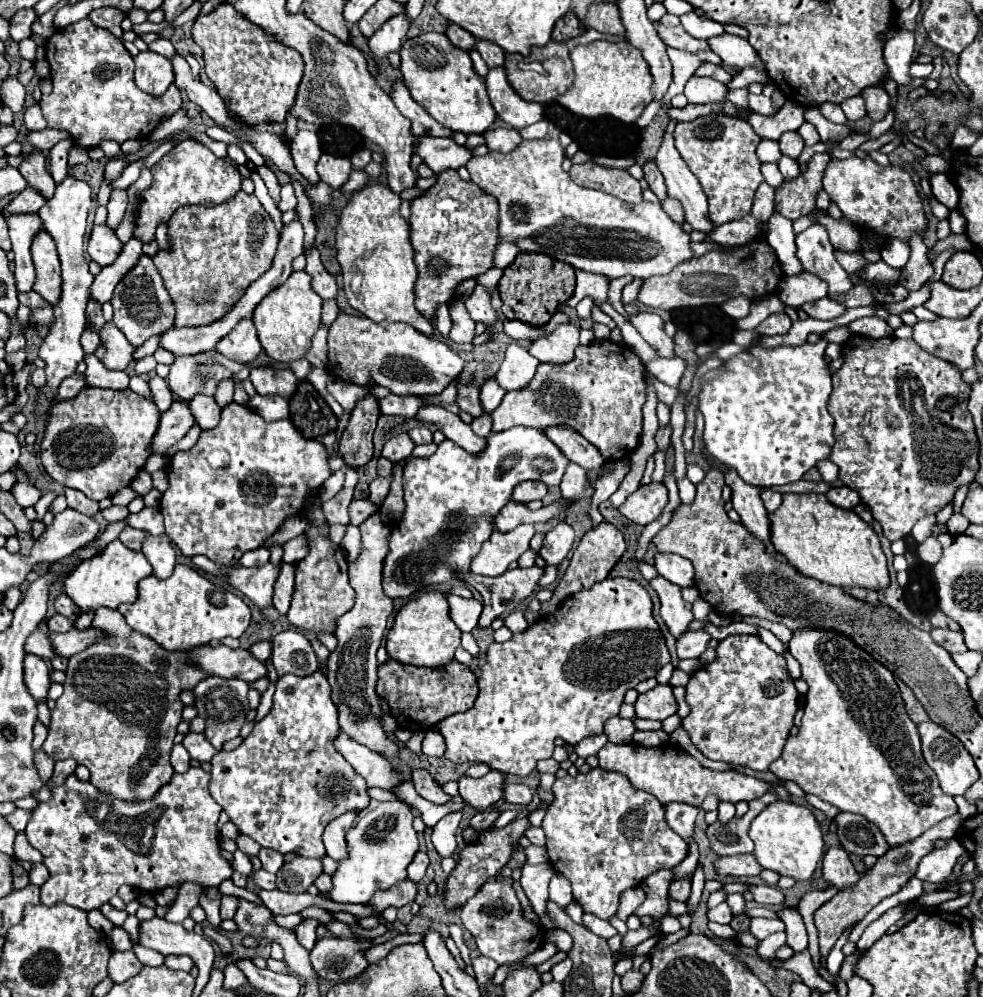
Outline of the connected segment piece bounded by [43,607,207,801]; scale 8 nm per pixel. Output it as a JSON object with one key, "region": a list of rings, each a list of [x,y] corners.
{"region":[[[99,607],[95,611],[93,627],[103,629],[107,637],[69,659],[69,667],[65,671],[67,679],[63,683],[65,691],[55,701],[55,709],[51,709],[49,737],[43,743],[43,751],[53,761],[75,759],[79,765],[85,765],[91,771],[89,781],[99,791],[109,793],[115,799],[147,801],[167,785],[175,773],[171,769],[169,755],[183,711],[179,693],[191,689],[207,675],[201,669],[197,671],[189,667],[183,651],[167,651],[149,637],[127,629],[127,623],[117,609]]]}

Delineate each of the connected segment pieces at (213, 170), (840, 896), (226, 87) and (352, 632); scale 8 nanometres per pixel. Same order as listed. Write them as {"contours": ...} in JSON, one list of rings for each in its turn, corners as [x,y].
{"contours":[[[[195,139],[179,141],[173,151],[163,155],[163,159],[151,169],[153,183],[143,193],[135,237],[141,237],[143,243],[155,239],[155,229],[159,221],[167,221],[179,207],[187,203],[199,205],[217,205],[231,199],[241,189],[241,175],[233,163],[213,155],[203,143]]],[[[951,815],[947,819],[943,819],[941,823],[937,823],[935,827],[927,829],[927,833],[923,833],[923,837],[919,837],[917,841],[911,841],[907,845],[899,845],[899,849],[891,849],[887,855],[883,855],[875,867],[871,869],[871,873],[863,875],[859,879],[859,883],[853,889],[845,889],[839,891],[831,901],[827,901],[823,907],[819,907],[815,911],[815,927],[819,933],[819,949],[821,949],[821,963],[827,969],[827,955],[833,949],[835,941],[841,937],[841,931],[845,931],[845,927],[859,923],[879,901],[883,901],[885,897],[897,893],[915,873],[915,865],[919,863],[919,857],[923,857],[927,851],[933,849],[933,841],[935,839],[949,839],[955,835],[955,829],[959,827],[961,815]]],[[[221,3],[215,11],[199,15],[193,23],[193,39],[203,49],[207,77],[227,101],[229,109],[237,113],[235,117],[249,125],[285,121],[303,75],[303,59],[297,49],[271,37],[231,3]]],[[[373,513],[367,521],[359,525],[363,535],[363,549],[359,559],[349,565],[349,579],[351,587],[357,593],[355,605],[337,621],[335,637],[339,641],[337,649],[329,657],[327,665],[327,679],[331,683],[331,697],[339,711],[339,727],[347,733],[353,741],[369,747],[371,751],[387,757],[397,759],[399,747],[391,741],[381,723],[381,701],[375,691],[377,685],[377,659],[375,653],[381,645],[381,637],[385,635],[387,617],[393,611],[393,601],[381,589],[381,569],[383,557],[387,555],[387,529],[391,529],[391,519],[383,513]]]]}

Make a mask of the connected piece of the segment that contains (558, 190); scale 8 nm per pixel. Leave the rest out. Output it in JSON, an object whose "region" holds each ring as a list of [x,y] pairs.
{"region":[[[533,139],[533,141],[521,141],[511,153],[497,153],[497,151],[491,151],[483,157],[473,157],[467,161],[467,171],[471,175],[471,181],[475,185],[479,185],[481,189],[485,189],[487,193],[491,193],[493,197],[497,197],[499,201],[499,241],[503,243],[515,243],[519,247],[519,251],[523,253],[545,253],[557,261],[563,261],[575,269],[581,269],[581,271],[587,271],[587,273],[597,273],[597,275],[605,275],[609,279],[615,279],[615,277],[623,277],[623,275],[631,275],[631,277],[639,277],[639,279],[647,279],[651,275],[667,275],[675,265],[679,265],[681,261],[687,261],[693,257],[691,249],[689,249],[689,235],[681,229],[679,223],[675,223],[663,209],[661,209],[661,203],[647,203],[647,201],[641,201],[641,203],[625,203],[625,201],[619,201],[617,197],[613,195],[607,195],[603,191],[595,191],[595,189],[587,189],[587,187],[579,187],[567,171],[563,171],[561,167],[561,159],[563,159],[563,147],[557,139]]]}

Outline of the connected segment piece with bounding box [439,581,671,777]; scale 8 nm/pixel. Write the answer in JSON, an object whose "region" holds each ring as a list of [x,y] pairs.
{"region":[[[597,581],[589,591],[587,591],[587,597],[567,597],[559,609],[553,613],[553,615],[545,615],[541,619],[537,619],[533,625],[529,625],[523,633],[517,633],[513,635],[509,641],[505,643],[491,643],[489,645],[489,651],[487,651],[487,663],[483,665],[483,673],[481,677],[477,679],[479,681],[479,695],[477,695],[477,701],[475,705],[465,711],[465,713],[459,713],[459,715],[451,715],[447,719],[443,719],[439,723],[439,729],[441,729],[441,735],[445,737],[445,743],[447,743],[447,751],[445,751],[445,757],[453,763],[485,763],[489,765],[491,769],[495,771],[501,771],[501,773],[515,773],[515,775],[529,775],[537,761],[541,759],[549,759],[553,755],[553,749],[555,749],[555,739],[561,737],[567,745],[577,745],[581,739],[585,739],[587,735],[595,735],[595,733],[603,733],[603,727],[605,727],[605,721],[619,715],[619,707],[623,703],[623,695],[627,689],[633,689],[639,681],[645,681],[649,677],[655,677],[655,673],[667,665],[671,661],[671,655],[667,651],[667,645],[665,645],[665,637],[657,625],[657,621],[653,619],[653,603],[651,603],[651,597],[649,593],[633,581],[633,597],[623,597],[625,593],[625,583],[623,581]]]}

